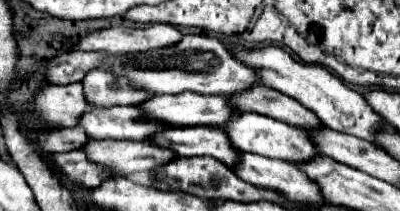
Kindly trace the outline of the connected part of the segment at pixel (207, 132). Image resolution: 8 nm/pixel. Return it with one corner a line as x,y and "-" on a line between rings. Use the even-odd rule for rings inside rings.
165,127
161,129
161,135
147,139
147,143
171,149
181,157
209,155
219,159
227,167
233,167
239,161
239,151
231,147
221,127

